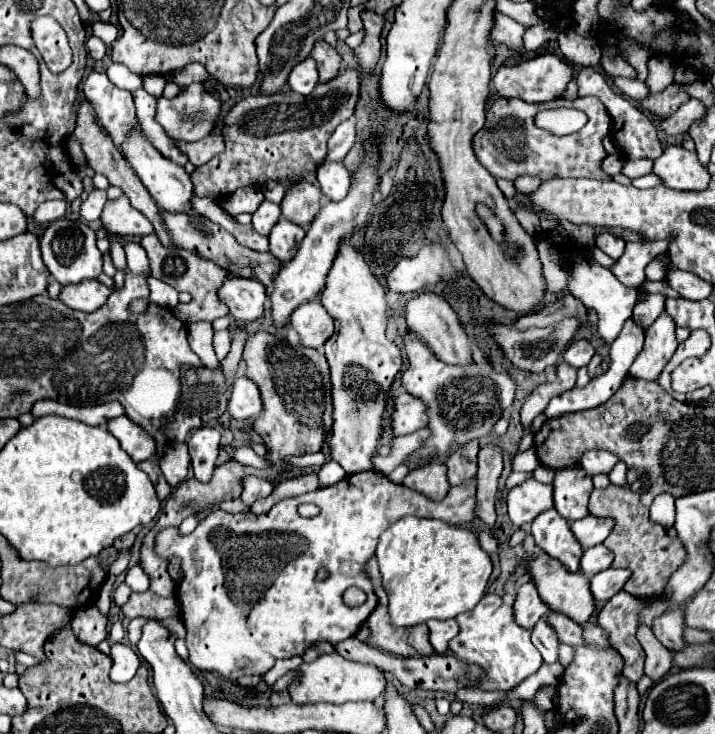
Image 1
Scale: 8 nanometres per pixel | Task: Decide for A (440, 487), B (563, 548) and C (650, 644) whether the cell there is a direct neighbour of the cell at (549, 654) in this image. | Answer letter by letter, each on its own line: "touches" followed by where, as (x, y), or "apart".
A: apart
B: apart
C: apart

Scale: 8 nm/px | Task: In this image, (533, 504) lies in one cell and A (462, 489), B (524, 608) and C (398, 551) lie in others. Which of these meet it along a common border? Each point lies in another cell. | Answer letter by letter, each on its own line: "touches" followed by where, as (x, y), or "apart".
A: apart
B: apart
C: apart

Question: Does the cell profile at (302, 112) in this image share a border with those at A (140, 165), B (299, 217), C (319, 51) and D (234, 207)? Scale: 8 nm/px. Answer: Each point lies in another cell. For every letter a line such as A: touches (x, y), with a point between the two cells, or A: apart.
A: touches (192, 184)
B: touches (300, 180)
C: touches (330, 79)
D: touches (240, 188)

